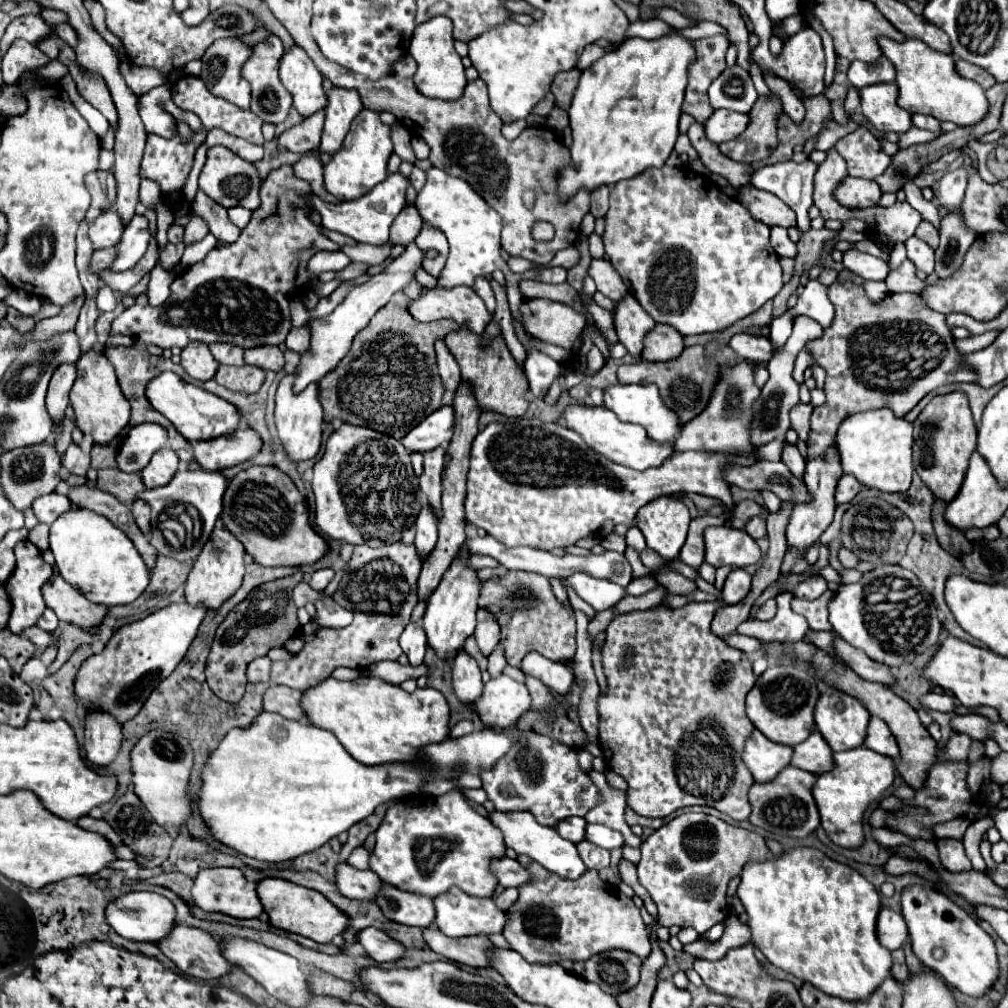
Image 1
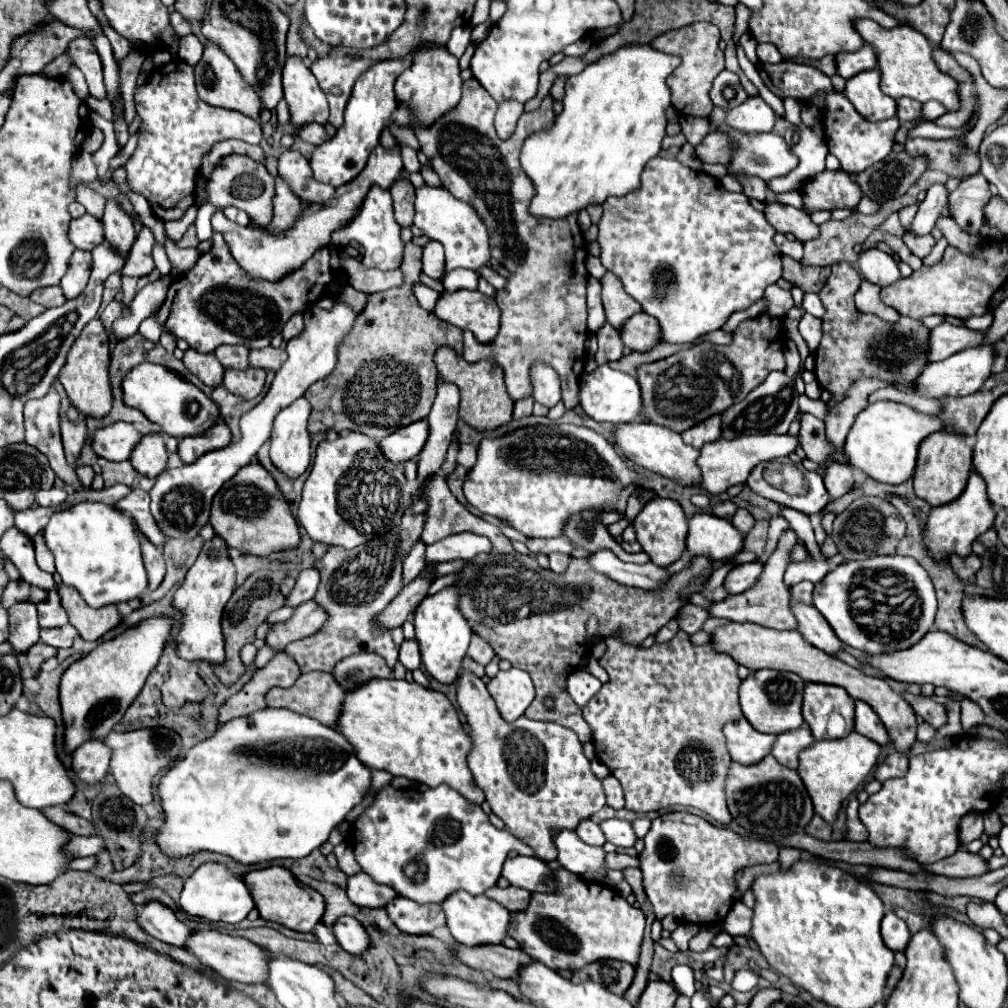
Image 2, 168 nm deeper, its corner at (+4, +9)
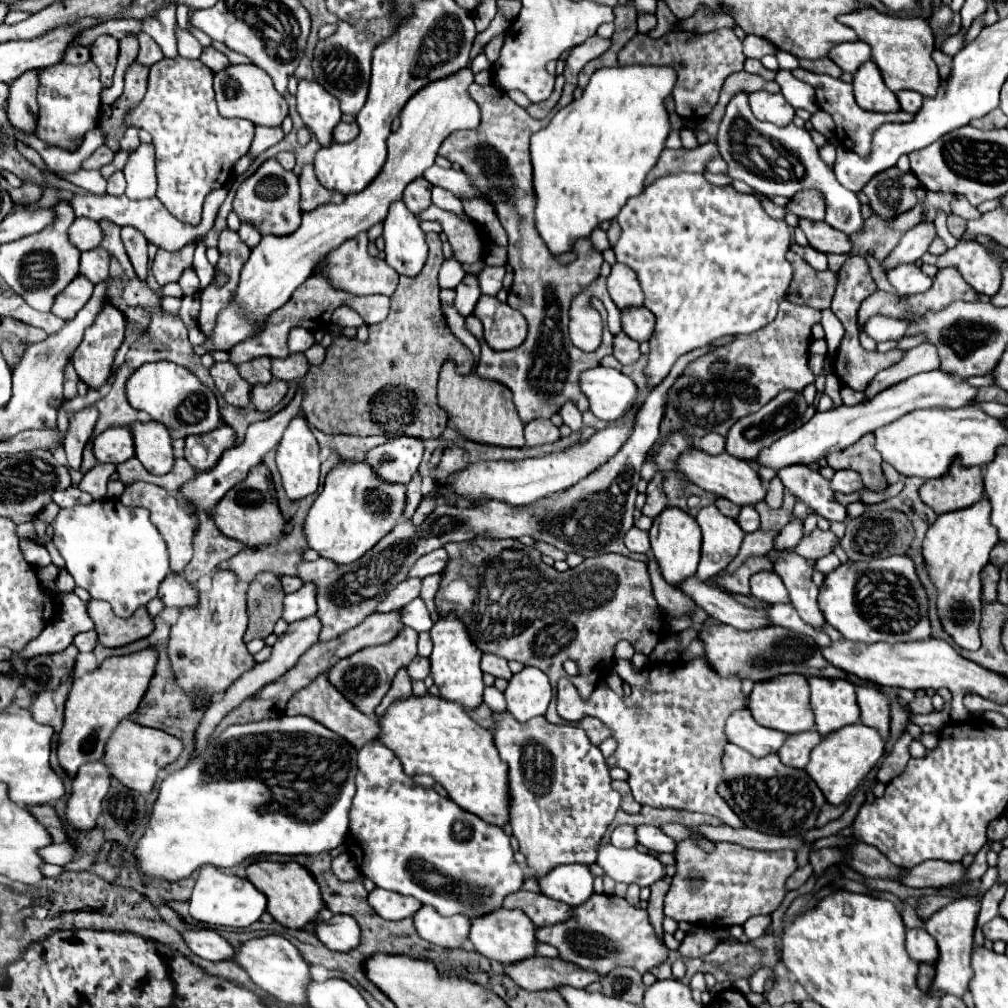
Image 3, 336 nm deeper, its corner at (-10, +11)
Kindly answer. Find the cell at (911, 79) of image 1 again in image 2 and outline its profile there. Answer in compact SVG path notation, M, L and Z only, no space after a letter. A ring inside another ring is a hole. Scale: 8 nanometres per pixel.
M856 20L856 30L864 38L864 42L874 46L878 54L878 70L882 74L880 88L884 94L892 98L906 96L922 104L928 100L936 100L940 104L946 104L948 112L960 108L960 100L956 100L958 82L954 82L952 76L936 68L936 62L932 60L932 44L926 40L924 34L916 32L910 26L896 26L896 28L886 30L872 20Z

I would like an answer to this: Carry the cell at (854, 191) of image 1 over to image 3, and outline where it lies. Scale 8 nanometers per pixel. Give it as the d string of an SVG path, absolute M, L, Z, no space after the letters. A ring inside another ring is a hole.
M802 190L788 200L786 210L806 220L824 220L824 200L814 190Z

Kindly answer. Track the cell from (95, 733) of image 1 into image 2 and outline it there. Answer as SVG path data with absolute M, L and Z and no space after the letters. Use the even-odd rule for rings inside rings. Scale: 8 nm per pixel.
M88 740L76 752L72 754L72 770L88 784L102 782L108 772L108 762L112 752L108 752L108 746L104 740Z

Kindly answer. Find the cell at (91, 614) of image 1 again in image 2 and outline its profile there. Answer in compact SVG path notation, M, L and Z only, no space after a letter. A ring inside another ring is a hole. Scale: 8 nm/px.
M66 584L58 586L58 596L60 596L62 608L68 614L70 624L78 630L78 634L84 640L98 640L120 622L120 614L116 612L116 606L88 608L80 592L76 592L74 588L68 588Z

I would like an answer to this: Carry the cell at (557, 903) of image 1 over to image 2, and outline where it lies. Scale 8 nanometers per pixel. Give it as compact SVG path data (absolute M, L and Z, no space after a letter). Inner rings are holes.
M566 868L552 870L556 892L534 892L524 912L512 912L508 936L534 960L552 970L578 970L594 960L616 958L638 964L640 944L644 936L644 912L628 904L618 890L586 882Z

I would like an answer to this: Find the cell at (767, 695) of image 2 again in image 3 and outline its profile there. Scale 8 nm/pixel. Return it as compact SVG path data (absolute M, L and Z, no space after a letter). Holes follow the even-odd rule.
M784 674L772 680L756 682L754 690L748 698L748 708L754 716L754 720L760 726L774 728L786 734L798 734L814 728L814 714L810 708L810 688L808 680L800 674Z

